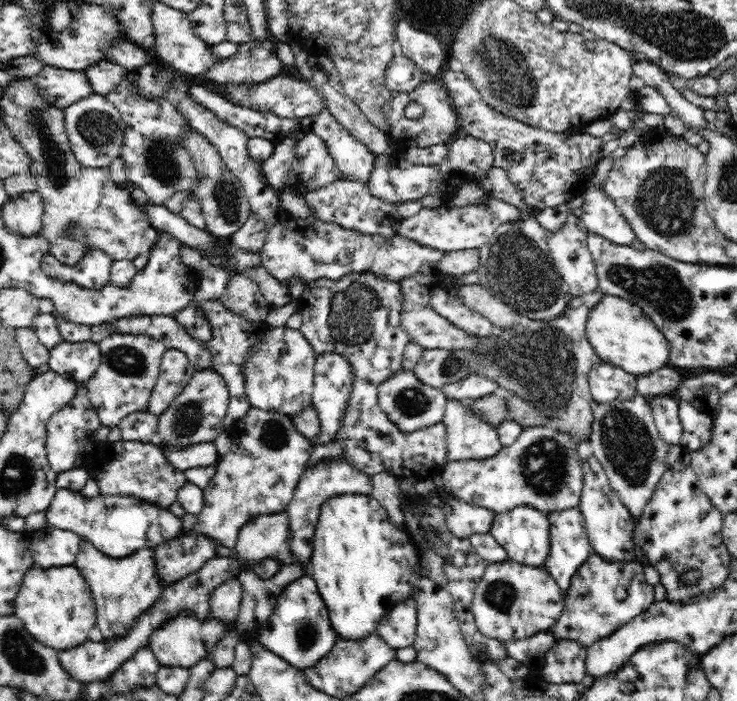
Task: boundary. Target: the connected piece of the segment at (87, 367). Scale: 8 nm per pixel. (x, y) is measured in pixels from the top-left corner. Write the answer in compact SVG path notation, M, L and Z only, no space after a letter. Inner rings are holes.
M62 341L49 349L49 370L78 384L86 383L98 370L101 361L99 345L93 341Z

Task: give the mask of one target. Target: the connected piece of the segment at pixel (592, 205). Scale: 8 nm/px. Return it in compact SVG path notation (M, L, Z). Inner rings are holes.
M587 187L581 197L581 219L590 233L602 236L614 244L629 245L634 242L636 236L630 223L603 189Z

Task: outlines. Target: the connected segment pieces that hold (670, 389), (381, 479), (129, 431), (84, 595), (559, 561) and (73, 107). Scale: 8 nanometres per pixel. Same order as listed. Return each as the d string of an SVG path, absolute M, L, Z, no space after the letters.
M668 365L650 374L636 376L636 390L638 394L650 398L658 395L675 395L684 377L685 374Z
M388 472L371 477L373 485L370 496L375 498L387 511L390 520L394 525L404 527L404 515L400 510L402 493L400 490L400 479Z
M147 411L132 412L120 424L122 439L126 442L152 443L157 439L158 416Z
M75 565L40 568L33 566L22 578L14 600L14 615L38 642L58 651L74 648L88 641L88 632L97 626L97 610L86 579Z
M578 506L551 513L550 554L543 568L560 585L562 592L569 589L570 579L578 567L593 553L588 541L585 520Z
M91 94L63 109L65 129L76 160L86 168L107 168L116 157L121 156L124 140L123 120L120 111L104 96Z

